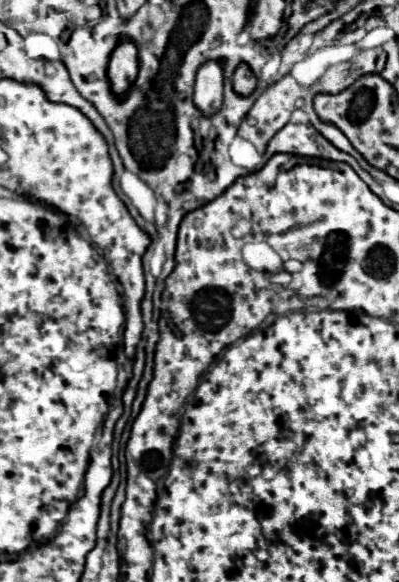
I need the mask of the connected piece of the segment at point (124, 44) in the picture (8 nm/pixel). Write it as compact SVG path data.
M121 39L111 55L109 71L107 71L115 95L125 97L127 89L137 79L137 67L139 67L137 45L129 39Z

